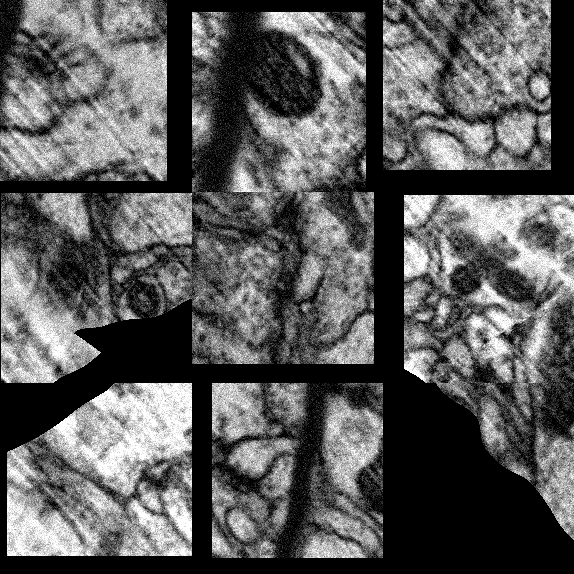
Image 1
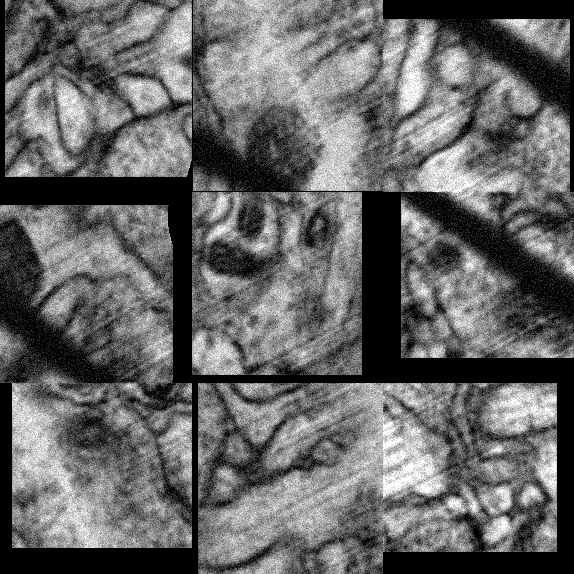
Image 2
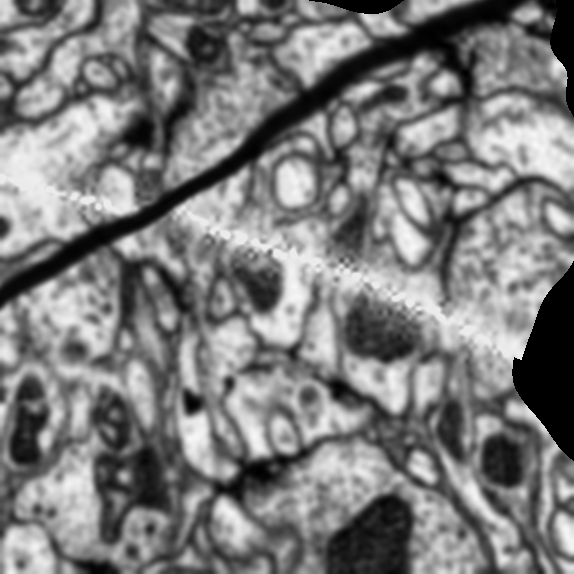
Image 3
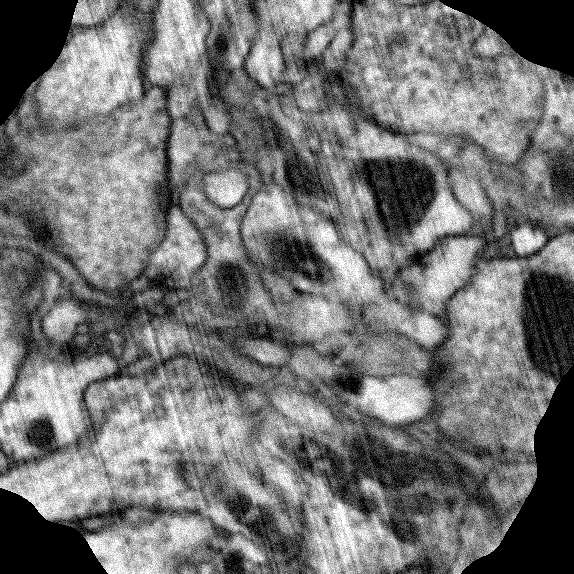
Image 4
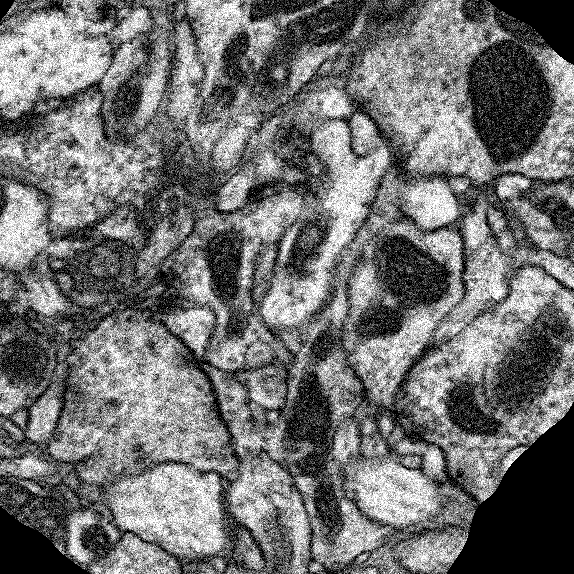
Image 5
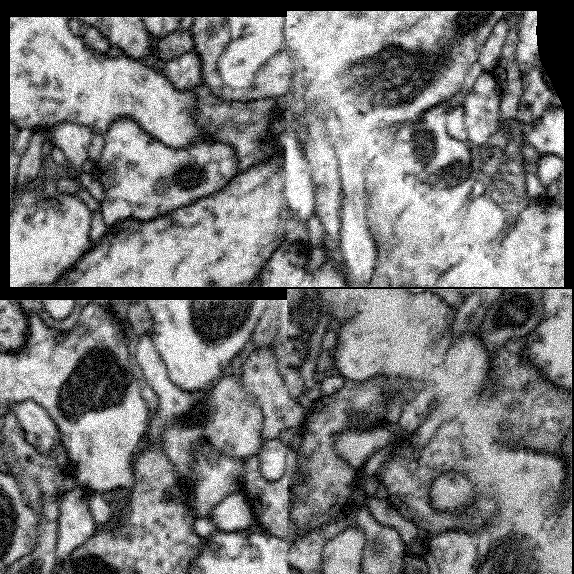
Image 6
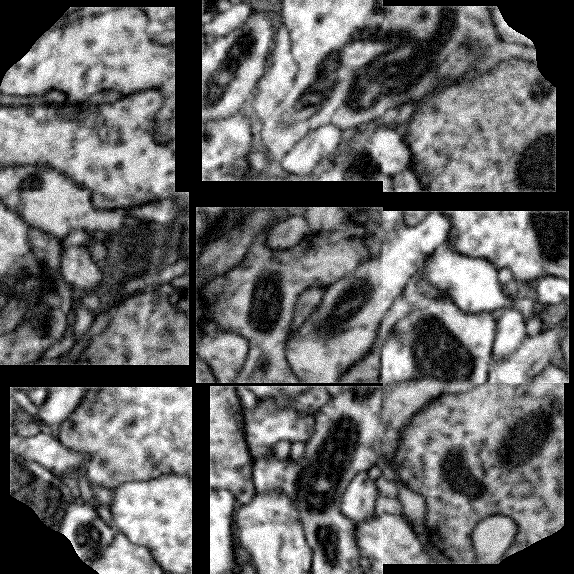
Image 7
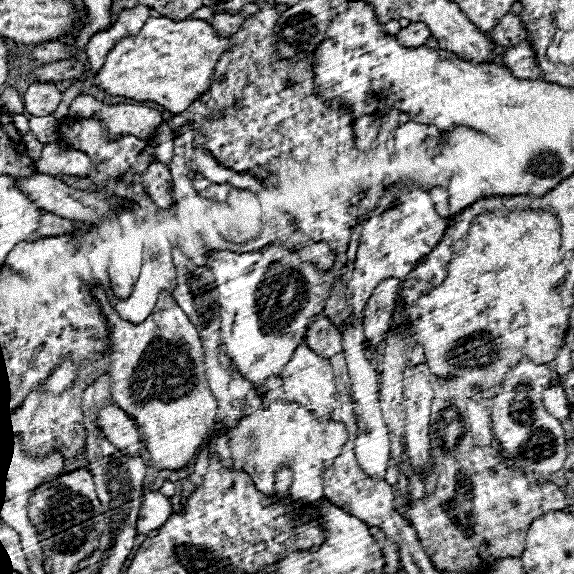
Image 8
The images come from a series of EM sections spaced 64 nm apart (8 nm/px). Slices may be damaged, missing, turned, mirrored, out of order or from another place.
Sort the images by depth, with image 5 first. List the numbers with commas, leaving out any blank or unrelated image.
5, 7, 4, 3, 8, 2, 6, 1

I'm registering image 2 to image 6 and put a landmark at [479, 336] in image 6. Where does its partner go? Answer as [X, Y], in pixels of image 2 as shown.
[133, 461]

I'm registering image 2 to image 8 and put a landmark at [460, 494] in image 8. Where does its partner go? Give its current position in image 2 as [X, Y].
[309, 302]

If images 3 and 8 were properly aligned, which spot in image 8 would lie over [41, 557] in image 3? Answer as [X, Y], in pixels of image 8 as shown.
[542, 549]

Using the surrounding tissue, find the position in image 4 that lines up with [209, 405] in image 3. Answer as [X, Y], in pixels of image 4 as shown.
[364, 372]

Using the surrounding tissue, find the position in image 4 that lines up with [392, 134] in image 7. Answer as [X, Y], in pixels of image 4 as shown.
[413, 412]

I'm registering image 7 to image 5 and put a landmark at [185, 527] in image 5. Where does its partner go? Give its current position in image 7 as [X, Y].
[178, 539]

